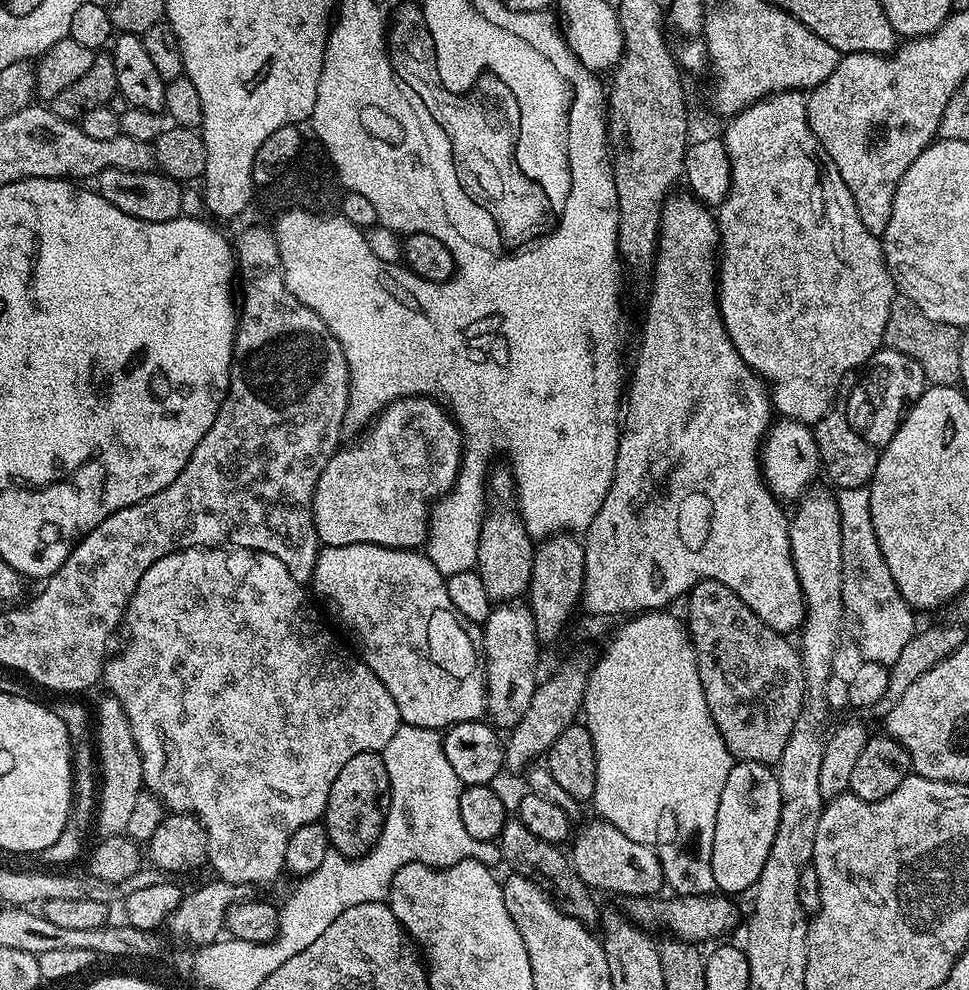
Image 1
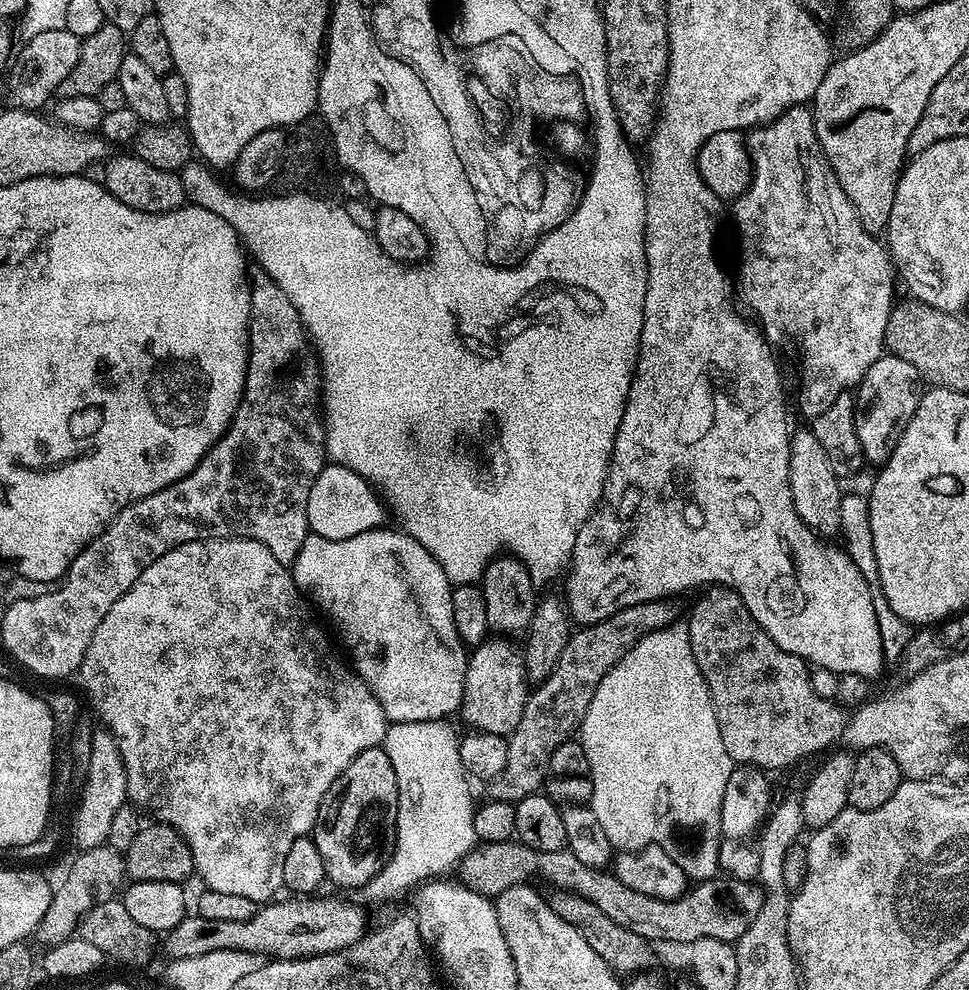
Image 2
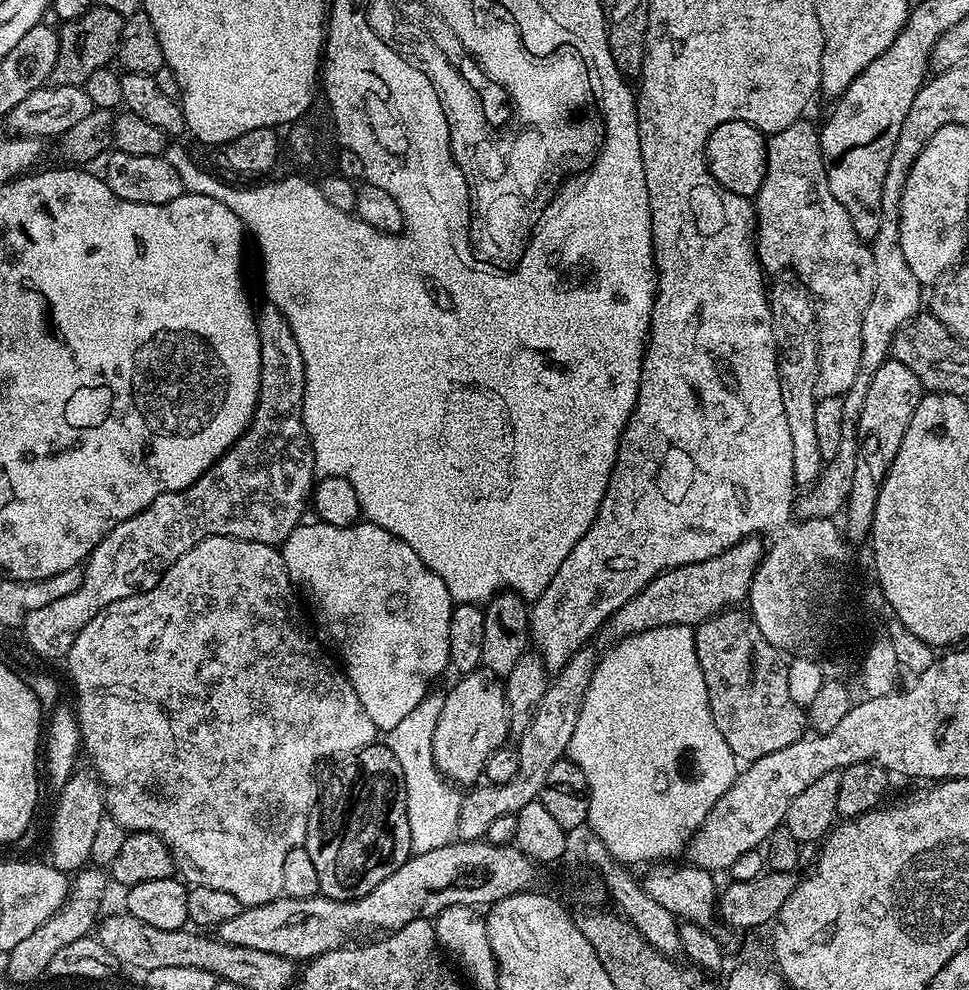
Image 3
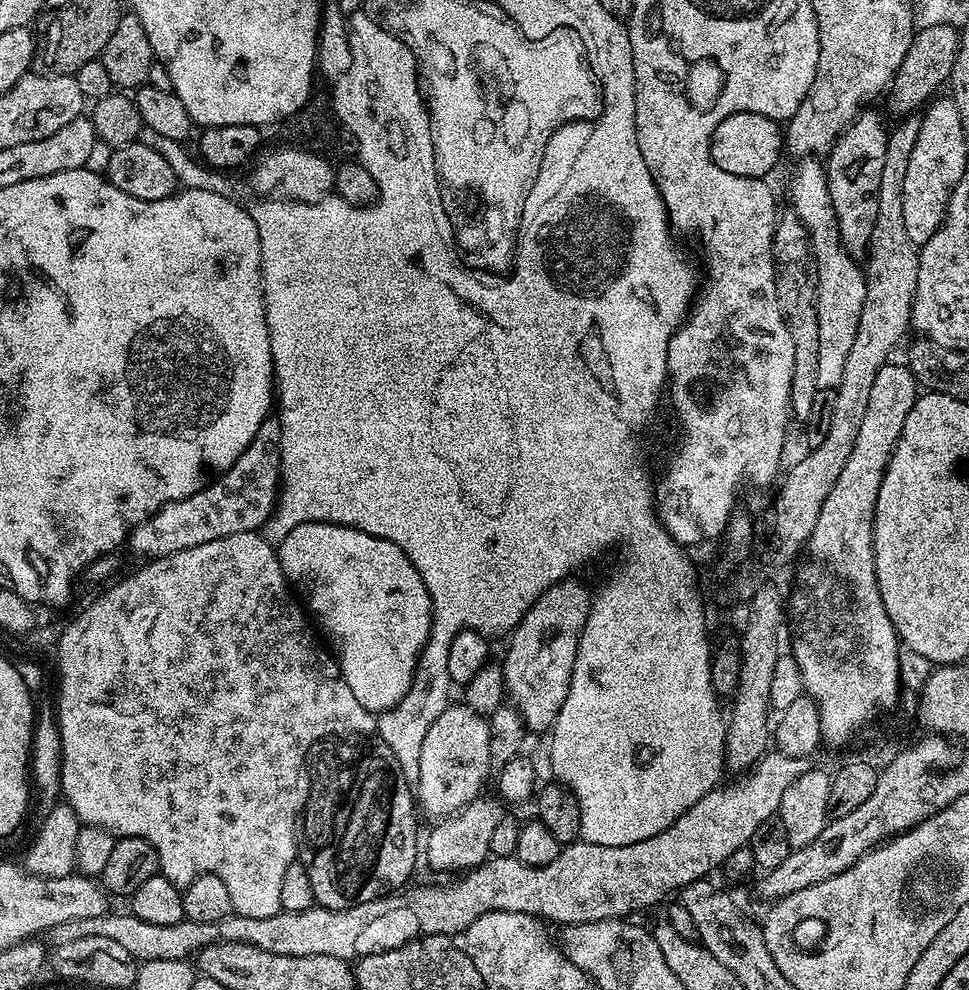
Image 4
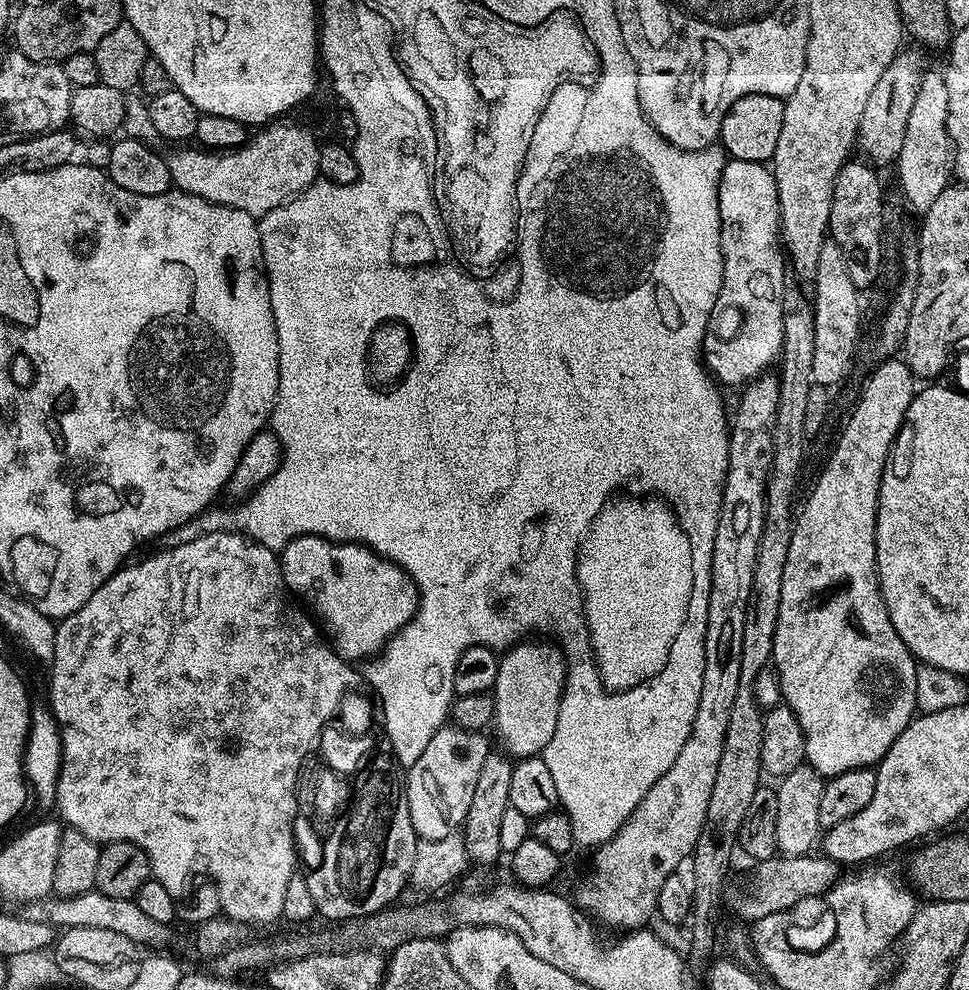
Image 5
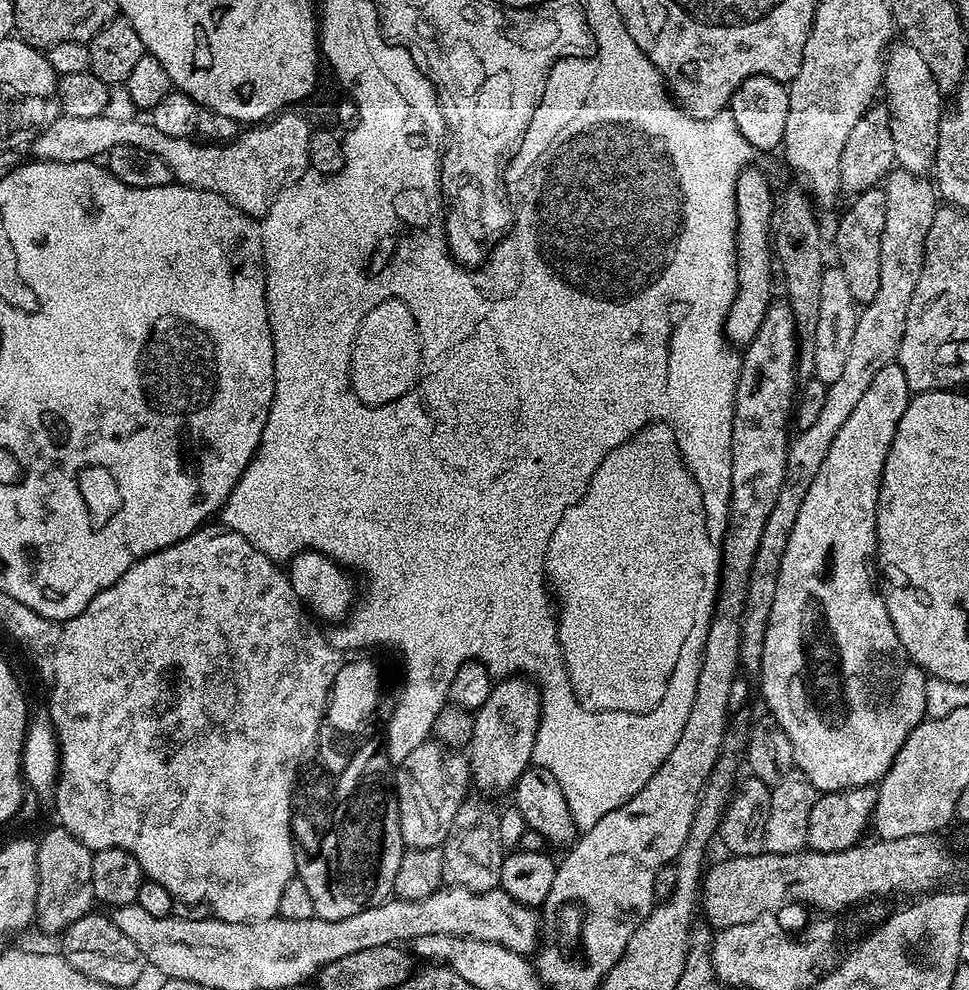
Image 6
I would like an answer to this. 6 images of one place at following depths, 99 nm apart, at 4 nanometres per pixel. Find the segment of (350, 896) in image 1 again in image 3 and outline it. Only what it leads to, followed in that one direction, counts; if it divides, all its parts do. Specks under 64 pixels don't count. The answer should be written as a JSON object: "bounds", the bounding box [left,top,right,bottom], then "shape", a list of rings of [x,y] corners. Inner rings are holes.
{"bounds":[386,691,461,853],"shape":[[[443,691],[429,692],[426,698],[422,698],[422,702],[418,702],[418,706],[414,706],[414,710],[410,710],[410,714],[406,714],[406,718],[402,718],[402,722],[398,722],[398,726],[394,726],[394,730],[386,734],[388,748],[394,750],[394,758],[398,758],[398,766],[402,766],[402,778],[406,782],[406,814],[410,818],[410,842],[413,853],[438,850],[438,846],[446,846],[457,839],[456,827],[458,826],[461,793],[446,783],[434,762],[434,750],[432,749],[434,728],[438,726],[443,701]]]}

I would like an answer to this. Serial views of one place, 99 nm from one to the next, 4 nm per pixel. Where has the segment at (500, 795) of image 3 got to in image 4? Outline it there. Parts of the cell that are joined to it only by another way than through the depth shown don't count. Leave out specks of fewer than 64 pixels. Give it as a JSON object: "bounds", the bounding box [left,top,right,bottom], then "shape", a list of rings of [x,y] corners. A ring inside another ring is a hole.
{"bounds":[422,794,506,874],"shape":[[[481,794],[476,799],[471,800],[464,808],[459,808],[452,816],[443,817],[432,828],[432,833],[428,836],[428,841],[423,841],[422,856],[428,859],[428,864],[436,872],[456,872],[452,874],[460,874],[465,870],[477,868],[479,864],[484,863],[490,856],[490,838],[494,835],[494,830],[498,827],[498,822],[502,822],[502,818],[506,814],[506,808],[499,799],[491,800],[488,794]]]}

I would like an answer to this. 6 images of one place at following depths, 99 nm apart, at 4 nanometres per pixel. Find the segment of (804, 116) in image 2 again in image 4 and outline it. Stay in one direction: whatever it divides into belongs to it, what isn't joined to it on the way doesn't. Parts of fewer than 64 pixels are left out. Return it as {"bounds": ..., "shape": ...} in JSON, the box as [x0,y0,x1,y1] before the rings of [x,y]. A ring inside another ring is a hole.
{"bounds":[788,158,866,388],"shape":[[[816,158],[795,161],[792,181],[788,184],[791,211],[808,227],[812,238],[812,259],[816,262],[816,305],[818,306],[818,386],[837,388],[842,382],[846,358],[854,334],[858,334],[858,318],[862,318],[862,302],[866,302],[866,272],[842,244],[838,218],[830,202],[828,173]]]}

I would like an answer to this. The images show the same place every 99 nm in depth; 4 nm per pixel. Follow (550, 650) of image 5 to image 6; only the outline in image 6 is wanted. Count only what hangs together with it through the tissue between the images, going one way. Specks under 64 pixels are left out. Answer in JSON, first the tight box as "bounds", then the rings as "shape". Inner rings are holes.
{"bounds":[470,674,540,792],"shape":[[[517,674],[493,683],[490,698],[474,713],[474,738],[470,745],[470,780],[484,792],[504,792],[516,787],[516,780],[532,764],[534,742],[540,725],[540,689],[531,679]]]}

